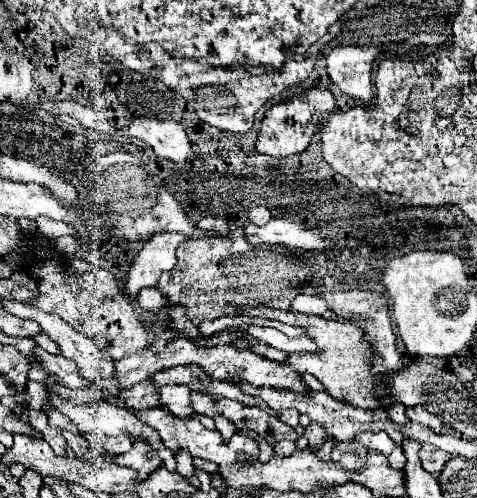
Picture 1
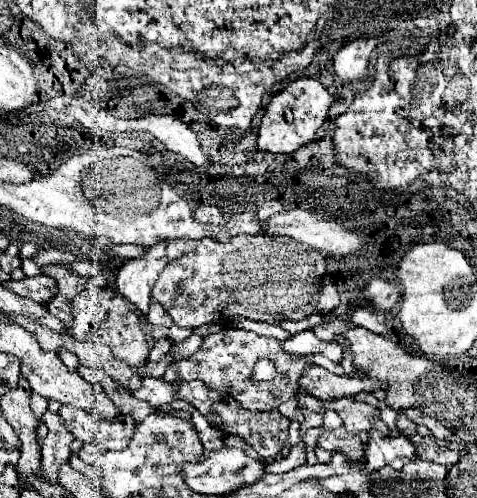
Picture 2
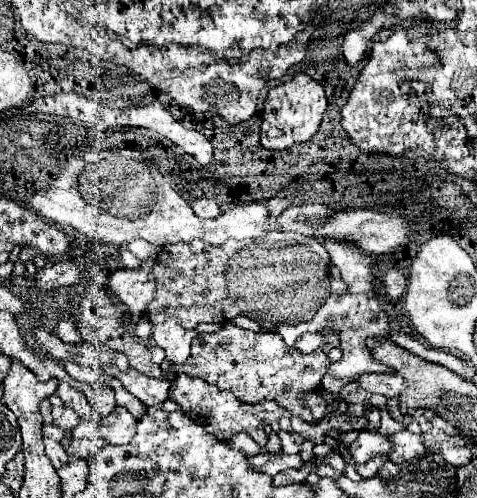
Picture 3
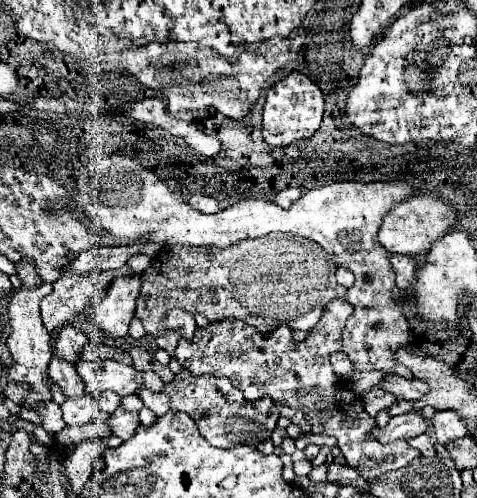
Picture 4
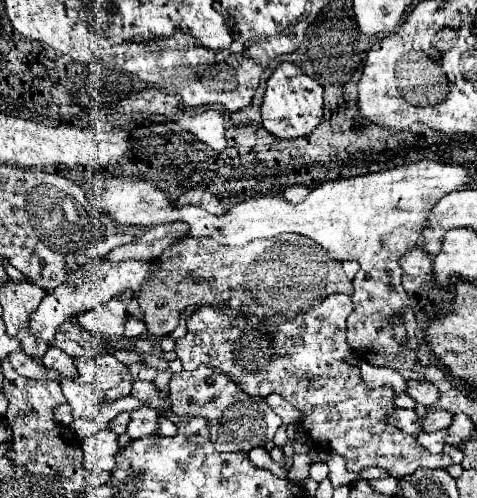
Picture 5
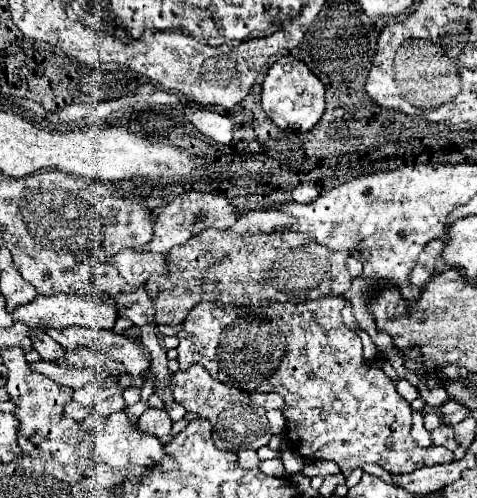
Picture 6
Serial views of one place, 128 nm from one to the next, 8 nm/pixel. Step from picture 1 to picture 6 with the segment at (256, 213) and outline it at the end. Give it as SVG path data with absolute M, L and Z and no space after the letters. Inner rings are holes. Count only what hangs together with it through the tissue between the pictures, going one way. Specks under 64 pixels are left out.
M296 186L294 192L292 192L292 200L294 202L300 202L300 204L306 204L306 202L312 202L312 198L320 194L314 186Z

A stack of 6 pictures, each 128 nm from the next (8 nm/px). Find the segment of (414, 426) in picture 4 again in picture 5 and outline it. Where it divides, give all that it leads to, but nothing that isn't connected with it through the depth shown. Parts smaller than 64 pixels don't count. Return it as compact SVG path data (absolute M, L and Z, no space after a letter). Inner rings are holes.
M434 410L428 412L424 418L420 418L424 430L438 430L438 428L448 428L452 424L452 412L448 410Z

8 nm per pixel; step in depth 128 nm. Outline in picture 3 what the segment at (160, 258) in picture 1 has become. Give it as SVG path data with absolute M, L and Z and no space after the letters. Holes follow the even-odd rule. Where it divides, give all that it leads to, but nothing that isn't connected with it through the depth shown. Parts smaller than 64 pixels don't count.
M156 256L144 260L140 270L120 268L108 280L108 290L114 296L118 296L118 300L128 308L132 326L146 312L146 306L150 304L150 300L154 296L154 290L156 290L154 276L152 276L154 262L156 262Z

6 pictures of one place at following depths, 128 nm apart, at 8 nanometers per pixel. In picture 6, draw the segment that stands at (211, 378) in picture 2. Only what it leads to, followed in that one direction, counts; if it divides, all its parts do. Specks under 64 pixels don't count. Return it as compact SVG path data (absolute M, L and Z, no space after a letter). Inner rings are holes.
M326 296L326 298L318 298L318 300L306 300L300 304L294 302L270 302L266 308L236 308L236 306L222 306L222 304L196 304L186 320L182 322L182 330L178 332L180 338L180 346L178 350L178 364L180 370L188 370L192 364L200 364L204 366L212 378L224 382L224 384L236 384L236 388L244 390L244 392L276 392L284 398L284 418L286 418L286 430L284 430L284 440L288 444L288 448L292 452L296 452L300 458L304 460L334 460L342 474L350 474L354 468L360 468L364 464L380 464L384 470L388 470L390 474L398 476L398 474L406 474L412 472L416 468L422 466L433 466L434 464L443 464L454 460L454 453L442 446L433 446L429 448L418 448L416 442L410 436L410 428L412 428L412 408L410 404L396 392L394 382L374 364L370 364L364 354L362 354L362 340L358 338L356 332L352 332L350 328L346 328L346 324L342 322L342 308L344 308L344 298L342 296Z

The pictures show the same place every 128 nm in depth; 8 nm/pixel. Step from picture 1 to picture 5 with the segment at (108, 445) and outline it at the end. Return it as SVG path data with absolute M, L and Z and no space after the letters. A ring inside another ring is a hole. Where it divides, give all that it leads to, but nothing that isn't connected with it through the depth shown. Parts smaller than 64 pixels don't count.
M144 406L144 408L138 408L132 412L132 418L130 418L130 424L128 424L128 434L136 440L136 438L142 438L142 436L152 436L152 434L158 434L158 420L160 420L160 414L156 408L150 408L150 406Z

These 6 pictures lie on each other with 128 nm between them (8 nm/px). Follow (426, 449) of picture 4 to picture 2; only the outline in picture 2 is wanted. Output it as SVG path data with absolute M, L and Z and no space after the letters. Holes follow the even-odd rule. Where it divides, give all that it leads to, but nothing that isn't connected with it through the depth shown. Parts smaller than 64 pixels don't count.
M370 430L370 440L366 446L366 468L368 470L376 470L382 466L402 468L414 458L416 458L416 446L408 436L400 434L392 438L392 436L382 436L376 430Z

